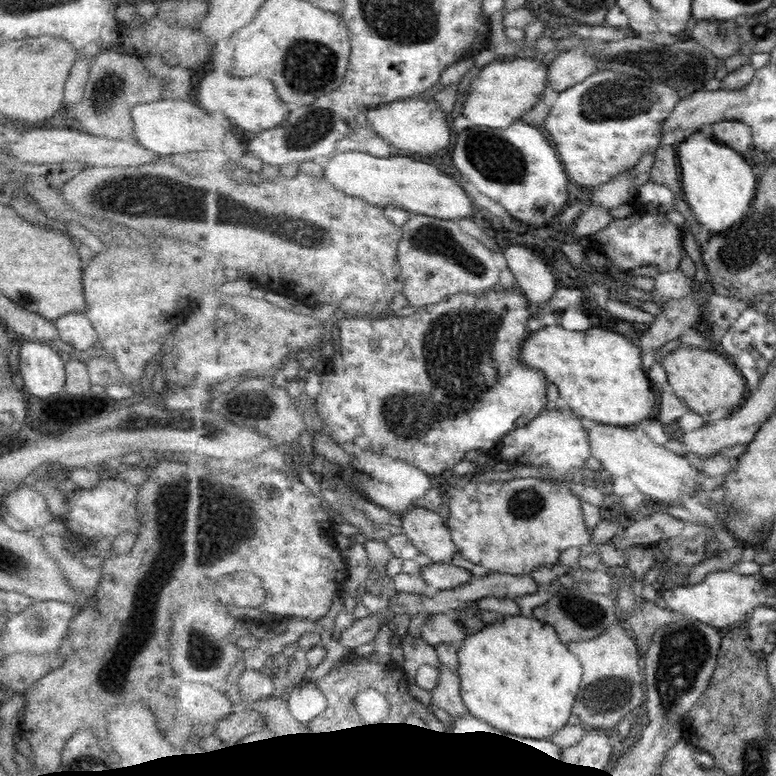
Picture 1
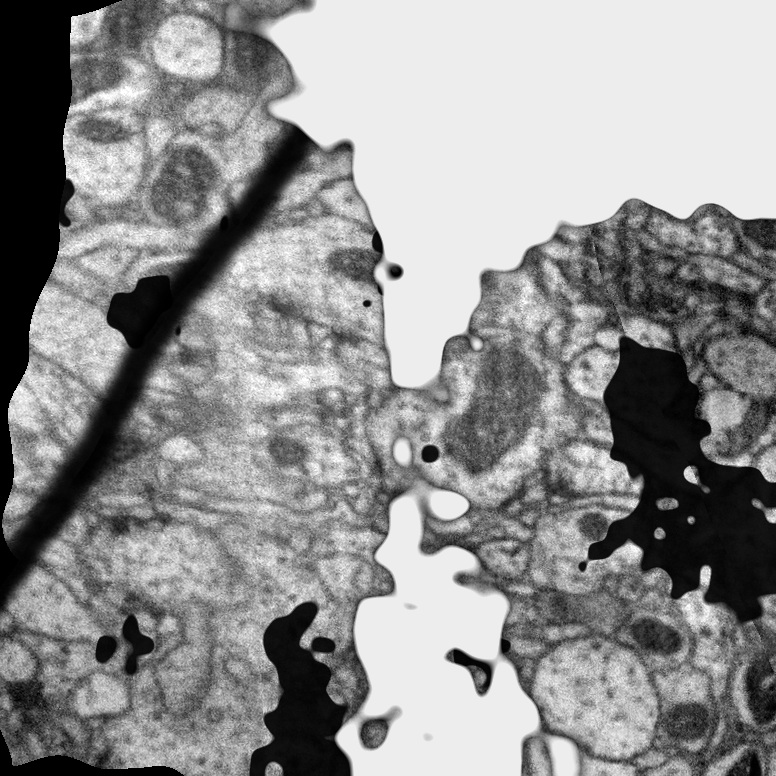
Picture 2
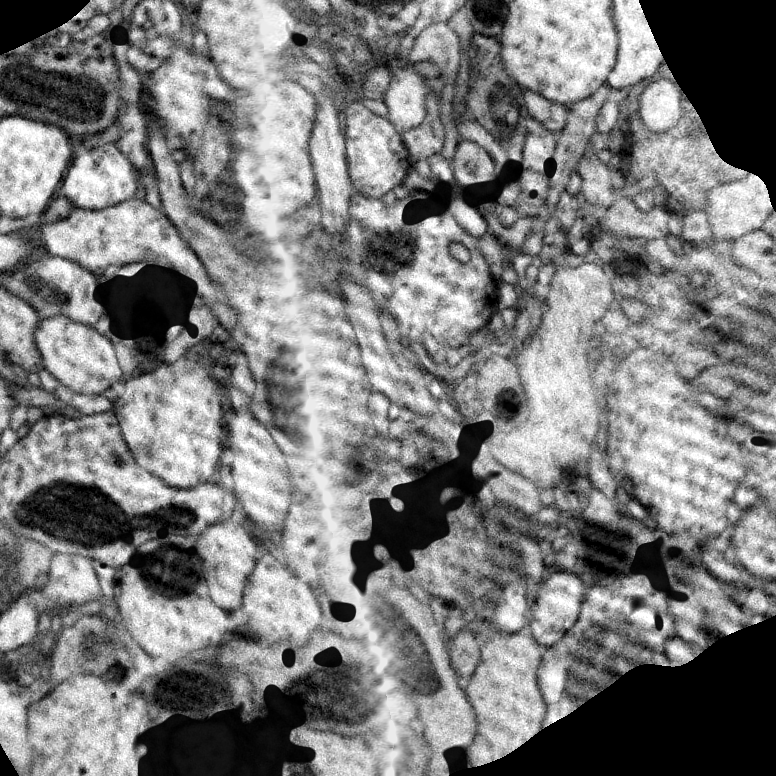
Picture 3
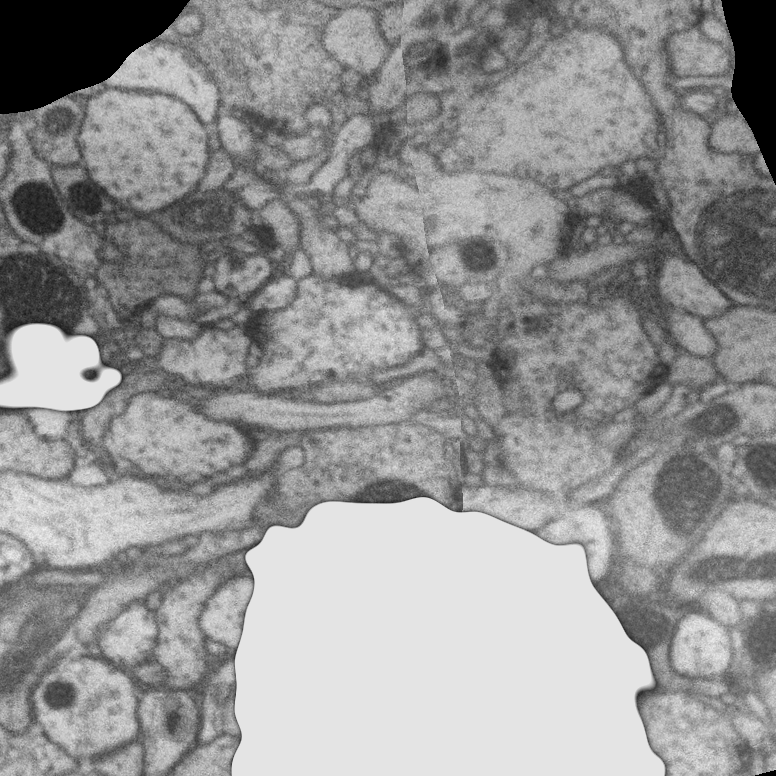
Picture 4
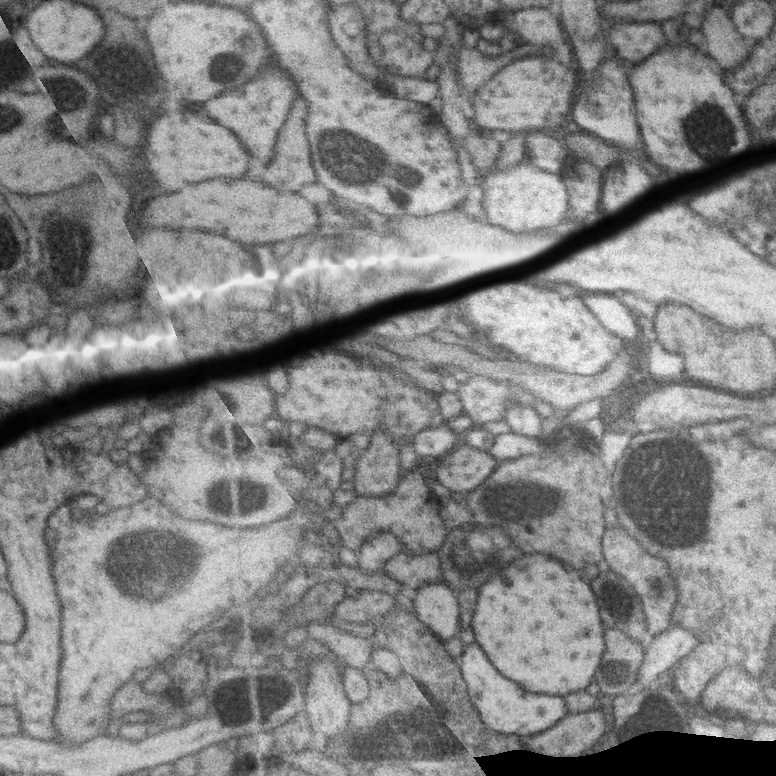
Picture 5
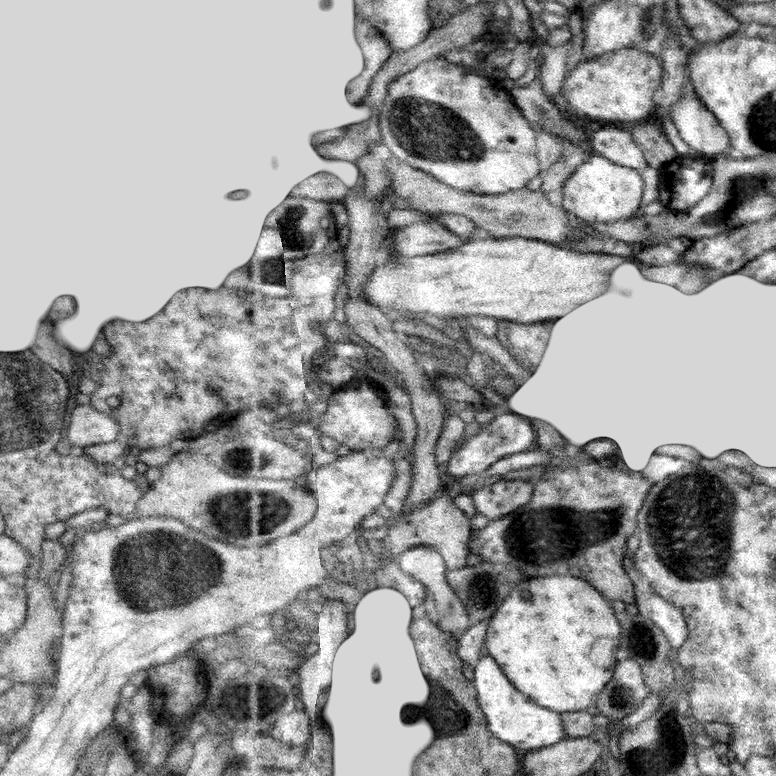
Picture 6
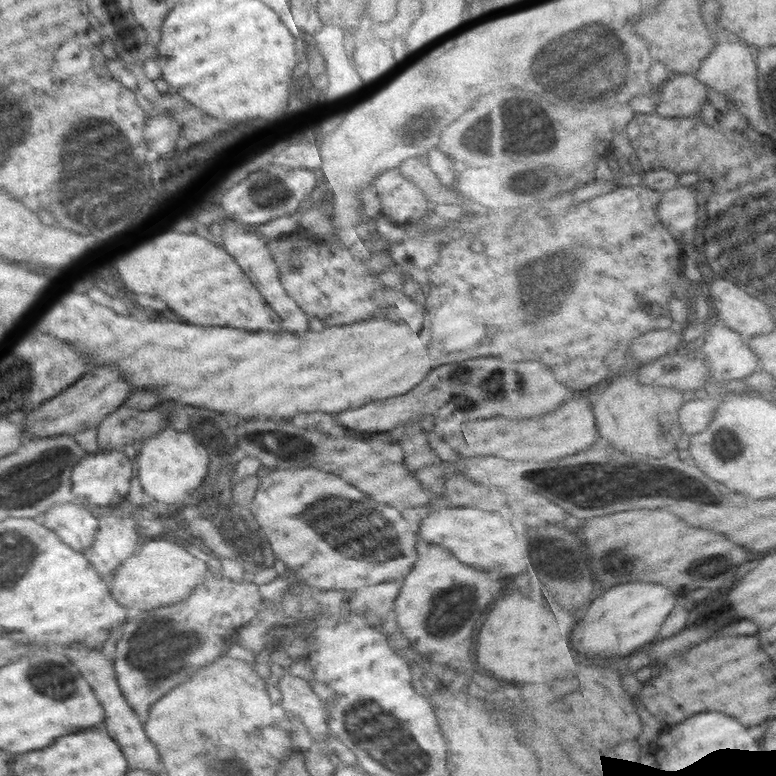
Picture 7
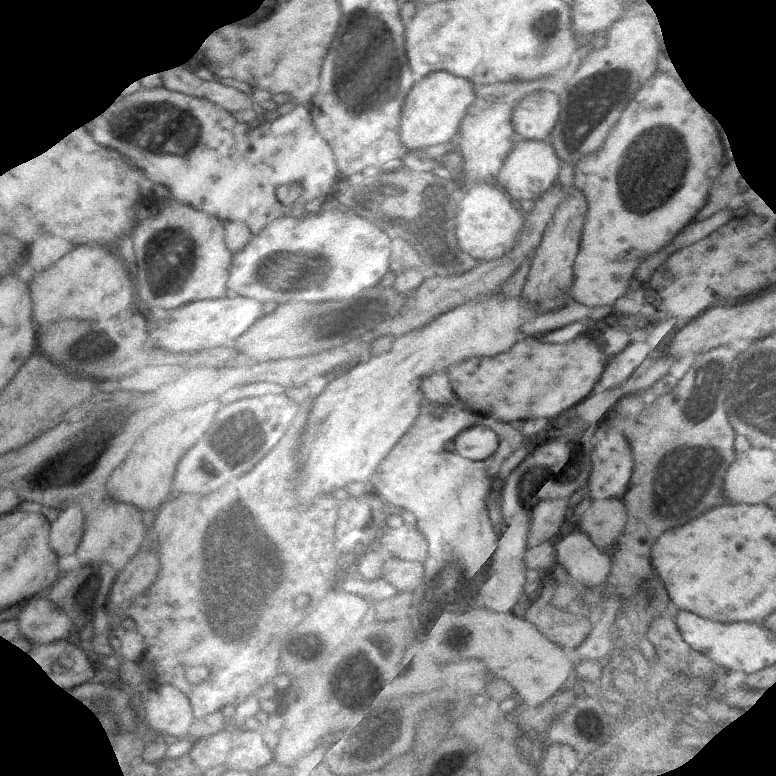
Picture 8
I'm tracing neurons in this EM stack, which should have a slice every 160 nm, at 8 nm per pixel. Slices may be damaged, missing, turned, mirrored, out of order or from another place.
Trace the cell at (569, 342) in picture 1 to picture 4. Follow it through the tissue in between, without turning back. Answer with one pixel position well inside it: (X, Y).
(161, 435)

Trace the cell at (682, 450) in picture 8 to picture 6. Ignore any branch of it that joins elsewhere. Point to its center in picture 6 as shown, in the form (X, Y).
(580, 522)

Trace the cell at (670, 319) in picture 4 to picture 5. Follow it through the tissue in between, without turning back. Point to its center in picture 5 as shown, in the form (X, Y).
(61, 382)

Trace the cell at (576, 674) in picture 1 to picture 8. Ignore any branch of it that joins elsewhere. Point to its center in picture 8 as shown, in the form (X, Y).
(735, 563)

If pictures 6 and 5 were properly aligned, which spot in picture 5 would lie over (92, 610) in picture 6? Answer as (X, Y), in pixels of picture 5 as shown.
(84, 618)

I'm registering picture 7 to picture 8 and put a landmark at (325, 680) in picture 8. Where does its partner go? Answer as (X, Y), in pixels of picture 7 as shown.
(550, 141)

